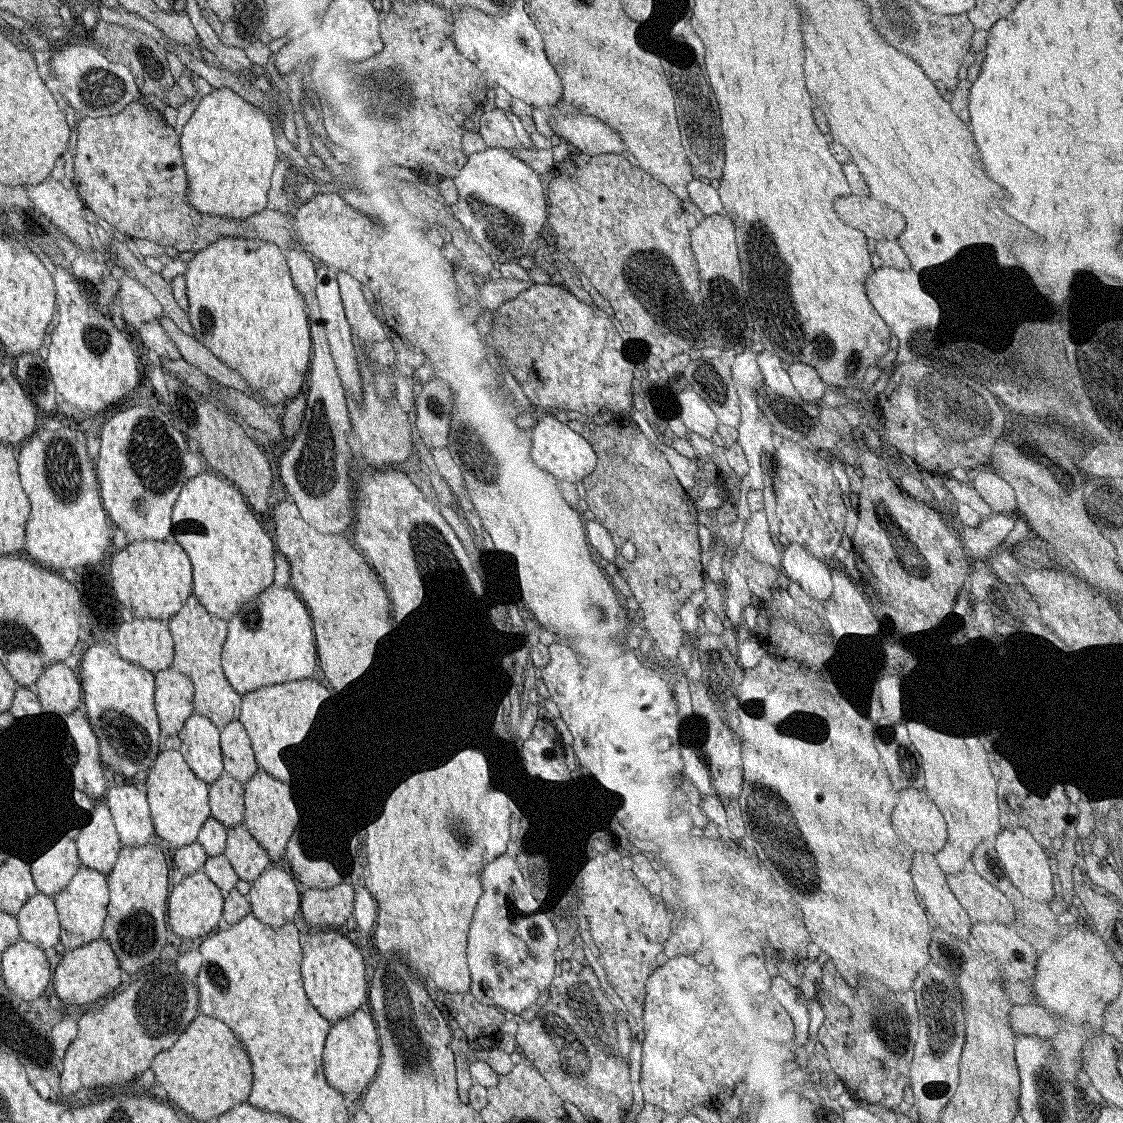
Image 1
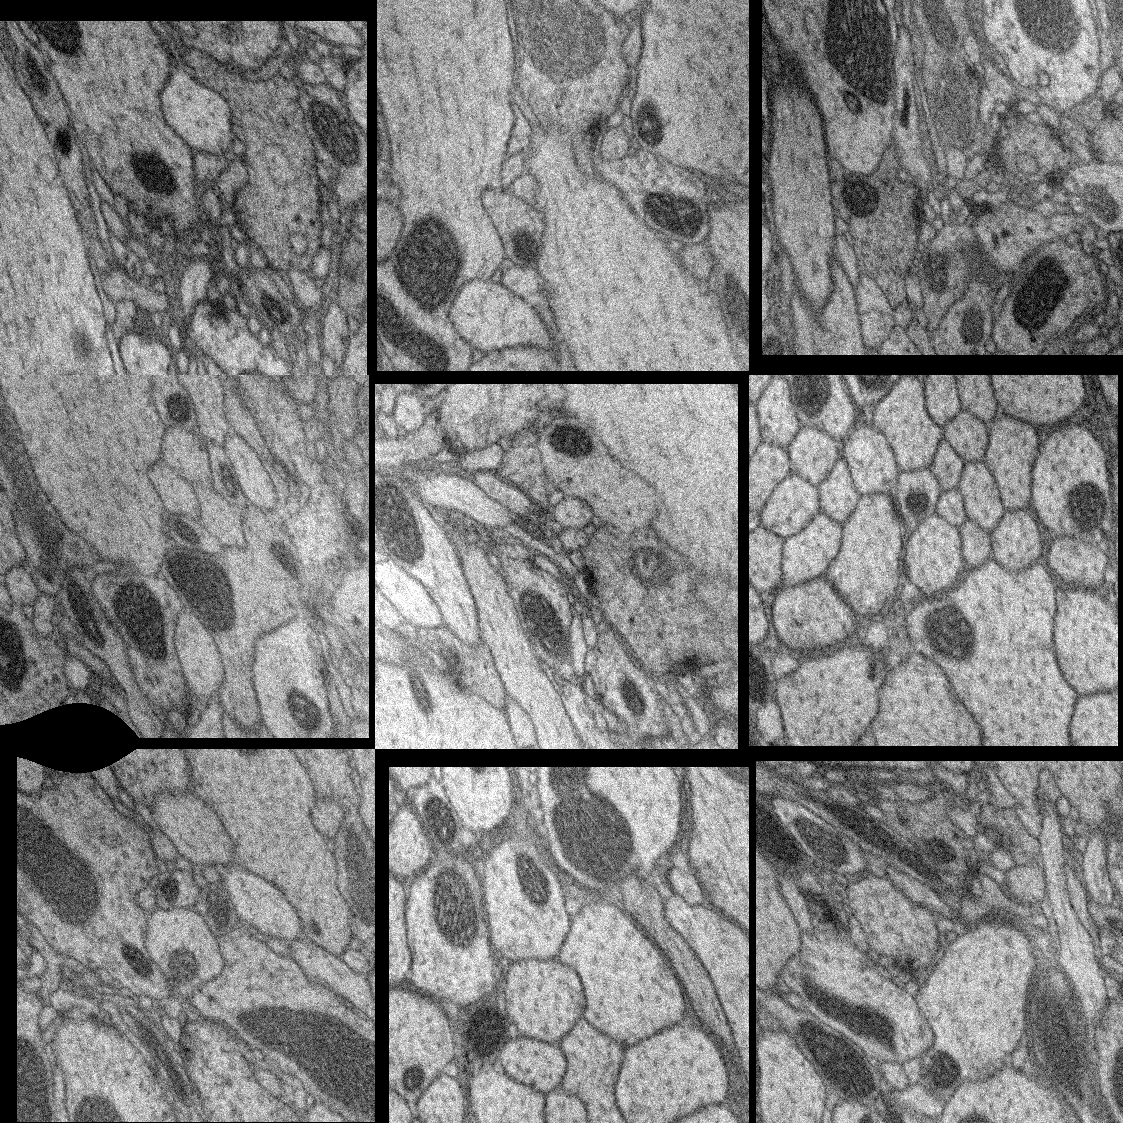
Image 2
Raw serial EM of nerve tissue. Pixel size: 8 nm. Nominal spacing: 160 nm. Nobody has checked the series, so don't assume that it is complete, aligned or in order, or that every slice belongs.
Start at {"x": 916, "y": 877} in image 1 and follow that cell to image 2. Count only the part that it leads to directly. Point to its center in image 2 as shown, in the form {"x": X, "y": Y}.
{"x": 178, "y": 494}

